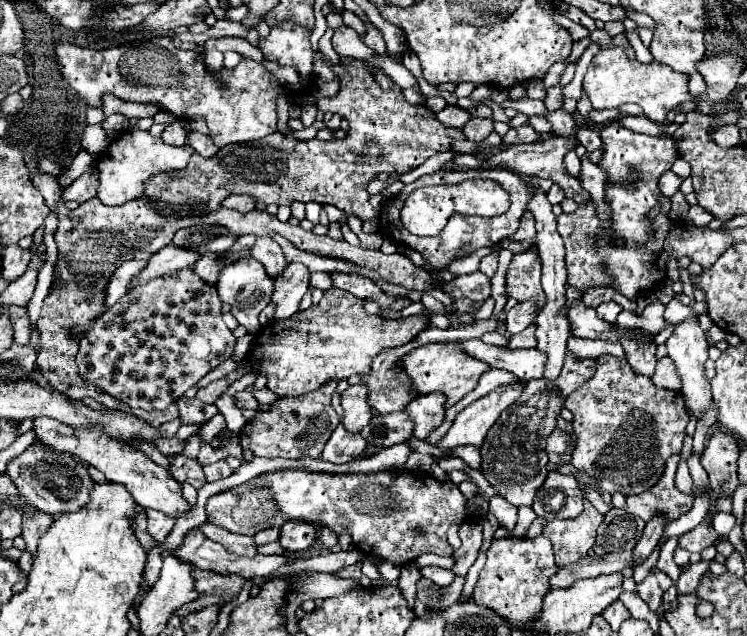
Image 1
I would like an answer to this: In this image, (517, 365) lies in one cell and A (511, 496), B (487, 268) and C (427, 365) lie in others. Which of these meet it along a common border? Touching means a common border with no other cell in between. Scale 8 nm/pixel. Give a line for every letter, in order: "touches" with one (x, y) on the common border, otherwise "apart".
A: touches (534, 378)
B: apart
C: touches (473, 356)

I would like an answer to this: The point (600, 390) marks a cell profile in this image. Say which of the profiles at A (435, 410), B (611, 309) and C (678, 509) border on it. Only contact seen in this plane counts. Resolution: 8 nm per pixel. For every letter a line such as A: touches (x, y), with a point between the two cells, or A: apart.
A: apart
B: apart
C: touches (656, 481)

